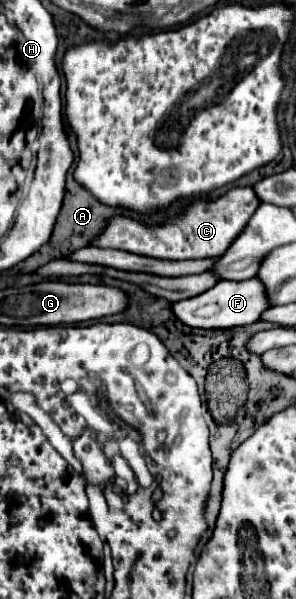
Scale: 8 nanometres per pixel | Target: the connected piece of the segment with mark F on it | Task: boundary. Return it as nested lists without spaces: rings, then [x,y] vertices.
[[[246,279],[240,283],[234,281],[218,281],[218,285],[210,287],[198,297],[182,299],[178,303],[172,303],[174,315],[188,327],[198,327],[198,329],[230,329],[230,327],[240,327],[240,325],[250,325],[256,323],[260,313],[268,307],[268,297],[266,289],[258,279]]]

